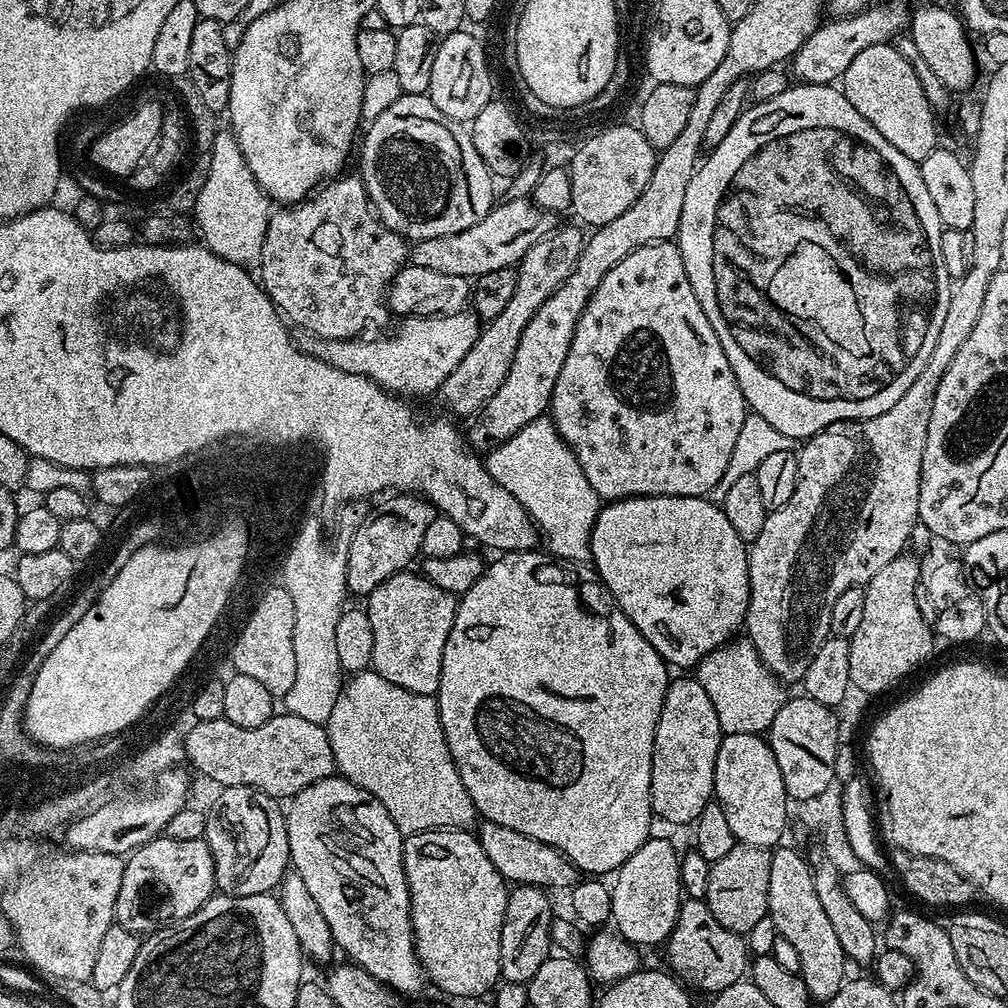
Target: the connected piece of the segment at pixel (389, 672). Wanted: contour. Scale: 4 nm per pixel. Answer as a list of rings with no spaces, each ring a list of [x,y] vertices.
[[[405,570],[386,578],[366,597],[370,627],[374,629],[374,654],[370,665],[386,682],[414,694],[436,696],[442,678],[442,654],[450,626],[454,626],[457,597],[434,586],[419,571]]]

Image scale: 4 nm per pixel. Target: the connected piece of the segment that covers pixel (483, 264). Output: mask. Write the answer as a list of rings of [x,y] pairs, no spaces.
[[[509,197],[505,201],[502,204],[497,203],[488,212],[486,218],[482,218],[480,222],[467,230],[460,231],[458,234],[417,241],[409,251],[410,262],[422,266],[423,269],[435,270],[438,274],[449,274],[450,277],[462,277],[467,280],[478,279],[493,270],[519,265],[521,258],[529,252],[532,246],[536,245],[542,237],[555,231],[558,221],[556,221],[555,213],[542,211],[532,203],[531,199]]]

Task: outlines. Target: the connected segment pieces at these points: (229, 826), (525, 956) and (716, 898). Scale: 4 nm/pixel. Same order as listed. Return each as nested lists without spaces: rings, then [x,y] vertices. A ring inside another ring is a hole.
[[[246,785],[221,787],[216,801],[206,812],[206,830],[203,840],[210,846],[214,858],[214,878],[217,889],[225,896],[249,896],[275,891],[290,868],[287,817],[279,801],[257,788]]]
[[[529,884],[515,885],[509,891],[506,914],[502,918],[502,942],[498,950],[500,980],[527,984],[542,962],[546,962],[553,951],[551,924],[554,919],[549,893]]]
[[[737,842],[730,854],[711,861],[710,882],[706,885],[704,901],[711,914],[727,930],[748,934],[751,928],[765,923],[770,890],[770,862],[772,852],[766,848]]]

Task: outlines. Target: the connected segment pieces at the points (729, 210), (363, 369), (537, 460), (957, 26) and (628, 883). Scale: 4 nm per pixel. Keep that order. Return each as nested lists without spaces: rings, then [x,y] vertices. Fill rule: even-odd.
[[[797,83],[774,98],[762,100],[745,107],[744,113],[737,118],[734,126],[730,126],[730,134],[726,134],[726,138],[722,138],[722,142],[718,142],[718,146],[711,149],[699,161],[696,172],[690,178],[690,186],[686,186],[686,199],[682,201],[682,222],[678,233],[678,247],[682,254],[682,266],[686,266],[686,278],[690,278],[690,287],[694,289],[694,292],[704,292],[704,296],[706,296],[708,294],[706,284],[712,284],[713,290],[716,291],[716,308],[720,308],[722,318],[710,320],[710,326],[714,326],[714,334],[719,335],[718,342],[723,343],[722,350],[727,351],[726,358],[730,360],[730,370],[734,370],[734,378],[742,390],[745,405],[753,413],[761,415],[762,418],[770,422],[770,425],[774,426],[779,433],[789,435],[790,438],[803,442],[834,422],[865,420],[890,410],[890,406],[894,406],[894,402],[898,402],[898,398],[902,398],[902,394],[906,394],[906,390],[910,390],[910,386],[914,386],[914,378],[918,378],[918,374],[922,374],[930,354],[934,350],[934,342],[938,342],[938,330],[942,330],[942,322],[946,319],[946,306],[950,306],[950,294],[954,283],[940,267],[941,231],[942,225],[938,218],[938,210],[934,207],[934,201],[930,199],[930,193],[926,191],[926,186],[922,182],[919,163],[906,158],[906,154],[902,154],[902,150],[894,150],[894,146],[890,146],[890,142],[886,142],[886,138],[882,138],[882,134],[878,134],[878,130],[874,130],[874,126],[870,126],[870,122],[866,122],[866,118],[862,118],[862,114],[858,114],[858,110],[854,110],[854,106],[850,106],[850,102],[844,97],[844,93],[839,87],[830,84]],[[848,136],[861,140],[866,147],[873,148],[881,157],[876,156],[873,160],[864,160],[863,150],[854,141],[848,140]],[[710,256],[712,256],[712,280],[704,282],[704,280],[700,280],[700,270],[710,268]]]
[[[465,310],[463,312],[455,312],[454,315],[446,315],[446,316],[430,316],[430,317],[421,317],[421,316],[413,316],[413,317],[405,317],[401,322],[398,330],[392,335],[390,338],[380,338],[377,341],[372,339],[374,338],[361,338],[356,337],[353,340],[322,340],[316,337],[310,336],[307,337],[303,341],[302,347],[304,352],[307,353],[309,356],[314,356],[319,358],[320,361],[324,361],[327,364],[334,366],[338,370],[345,370],[346,373],[350,374],[358,374],[359,376],[368,377],[371,380],[375,381],[380,388],[387,392],[391,392],[393,395],[398,395],[402,398],[413,398],[412,396],[426,396],[430,393],[432,395],[437,393],[440,389],[440,385],[442,382],[446,380],[450,376],[451,373],[454,372],[454,367],[458,366],[462,358],[469,353],[470,347],[472,347],[473,342],[475,342],[479,336],[479,329],[480,329],[480,320],[478,316],[473,311]]]
[[[547,415],[539,416],[537,420],[530,422],[530,426],[522,426],[522,430],[514,434],[514,438],[491,449],[487,453],[486,463],[488,473],[503,488],[510,490],[510,494],[514,494],[518,502],[522,502],[522,506],[536,523],[543,543],[545,545],[548,543],[547,551],[553,557],[577,562],[587,561],[591,557],[592,531],[594,522],[600,513],[602,501],[600,495],[590,486],[590,482],[586,482],[586,474],[582,474],[582,466],[578,466],[578,458],[574,458],[570,446],[566,446],[566,442],[560,437],[558,430],[552,425]]]
[[[924,4],[910,12],[910,35],[918,46],[920,64],[928,67],[933,77],[940,80],[953,93],[959,94],[976,80],[976,56],[968,41],[969,29],[955,11],[940,4]],[[953,12],[953,13],[952,13]]]
[[[650,838],[615,873],[611,881],[612,919],[615,931],[632,944],[663,945],[672,932],[682,903],[680,856],[668,840]]]

